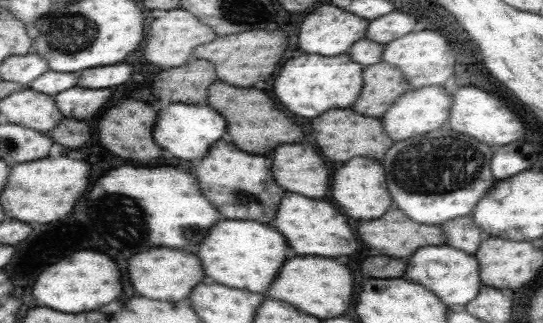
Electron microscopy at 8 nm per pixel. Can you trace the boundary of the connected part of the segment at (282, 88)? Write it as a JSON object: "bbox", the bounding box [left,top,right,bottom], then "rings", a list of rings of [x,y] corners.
{"bbox":[276,53,364,117],"rings":[[[349,53],[334,57],[300,55],[282,65],[282,71],[276,77],[276,99],[296,115],[318,117],[328,109],[352,108],[364,85],[364,67]]]}

